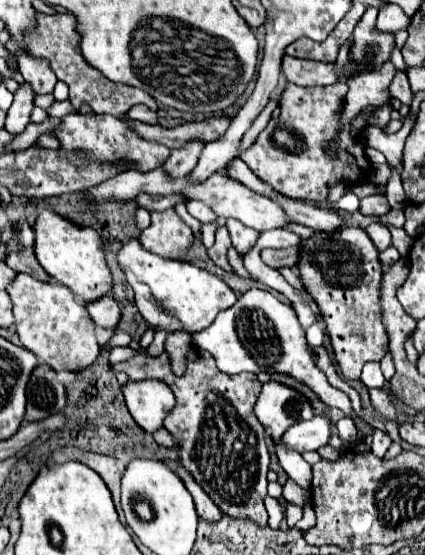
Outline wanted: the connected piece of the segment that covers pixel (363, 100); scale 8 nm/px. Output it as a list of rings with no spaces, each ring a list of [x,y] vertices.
[[[384,65],[378,71],[370,71],[370,73],[362,73],[358,77],[348,77],[346,85],[348,85],[348,93],[346,93],[346,103],[344,103],[344,125],[348,123],[350,117],[354,117],[356,113],[360,113],[364,107],[368,105],[384,105],[390,95],[388,95],[388,85],[394,77],[394,65]]]

